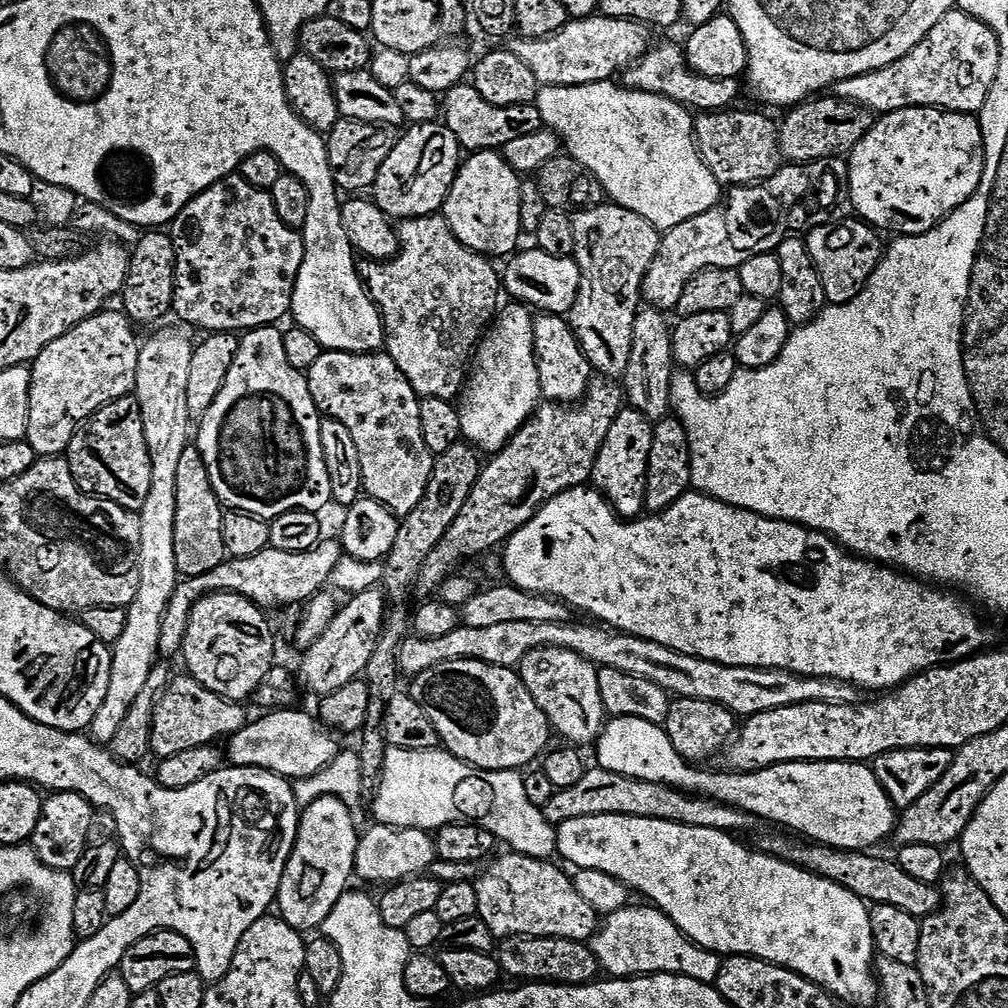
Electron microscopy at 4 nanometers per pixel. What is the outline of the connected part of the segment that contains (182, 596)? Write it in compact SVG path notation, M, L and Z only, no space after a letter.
M321 539L317 548L311 548L298 554L290 554L286 550L269 547L262 554L254 554L254 558L229 559L219 564L210 574L184 578L179 581L174 594L168 603L168 612L164 616L164 625L160 635L160 656L172 656L184 647L184 635L187 623L190 622L191 611L200 599L208 593L234 592L244 596L264 610L271 610L275 604L297 604L305 602L325 591L331 581L334 570L342 555L342 548L335 539Z

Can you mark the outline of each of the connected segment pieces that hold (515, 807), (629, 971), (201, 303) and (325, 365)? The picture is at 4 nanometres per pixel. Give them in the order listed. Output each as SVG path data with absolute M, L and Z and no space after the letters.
M388 748L385 754L385 766L380 774L378 787L375 789L374 798L376 801L372 804L372 812L375 823L388 824L391 828L423 828L425 830L439 830L446 824L477 824L486 830L490 830L490 834L496 836L497 841L501 845L509 844L513 853L529 856L535 860L551 861L557 855L556 850L556 828L546 819L543 811L538 806L534 806L534 802L530 802L530 798L526 798L526 786L524 785L524 776L519 771L510 772L487 772L481 768L474 768L470 764L465 764L463 760L459 760L457 756L452 756L446 750L402 750L401 748Z
M629 906L610 914L597 927L596 935L590 941L592 953L598 958L601 969L612 978L631 978L633 976L654 976L657 972L669 972L675 976L694 978L703 984L715 985L720 969L721 957L715 952L708 952L702 946L692 943L682 930L665 912L655 906L635 908Z
M238 174L228 176L193 198L176 217L175 228L174 316L201 328L204 334L243 334L254 328L279 325L279 320L289 315L298 270L304 257L304 237L278 218L278 210L274 210L272 197L265 189L250 186L250 182Z
M321 351L318 362L310 366L306 373L308 389L314 398L316 408L325 417L342 422L354 438L358 450L358 462L362 465L363 495L386 506L398 518L403 518L422 502L426 486L432 473L433 454L422 438L422 418L420 417L421 397L410 386L406 374L398 370L394 358L379 352L329 352Z

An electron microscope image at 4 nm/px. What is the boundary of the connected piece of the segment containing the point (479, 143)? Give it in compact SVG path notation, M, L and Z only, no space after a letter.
M468 82L443 93L442 120L448 125L454 138L458 138L461 149L468 154L502 150L506 142L522 138L526 134L534 134L544 128L544 119L535 104L494 106L494 102L486 102L486 98L482 98L482 94L478 94L478 90Z

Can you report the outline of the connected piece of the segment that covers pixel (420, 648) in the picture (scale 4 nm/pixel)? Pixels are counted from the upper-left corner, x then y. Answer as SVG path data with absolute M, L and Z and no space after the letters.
M502 622L499 626L489 626L483 630L459 626L452 633L446 634L445 637L438 637L433 640L408 638L404 641L404 645L400 650L399 671L405 677L411 678L422 674L422 670L430 670L430 666L438 666L442 662L450 662L451 660L481 660L494 666L516 668L522 662L522 658L526 658L526 654L530 654L530 650L535 648L565 648L566 650L574 650L574 654L586 658L600 668L613 668L614 670L622 670L622 674L638 674L638 678L650 678L650 682L658 682L658 686L662 686L662 690L666 690L673 697L686 700L705 700L706 702L721 704L740 718L747 718L770 710L778 710L782 706L794 706L806 702L858 704L862 700L861 689L841 680L823 680L817 676L799 676L793 672L774 670L773 668L735 668L734 666L726 666L718 662L687 656L681 652L670 650L658 642L650 642L637 636L630 636L627 632L617 632L607 626L599 626L594 622L584 622L588 624L572 623Z

